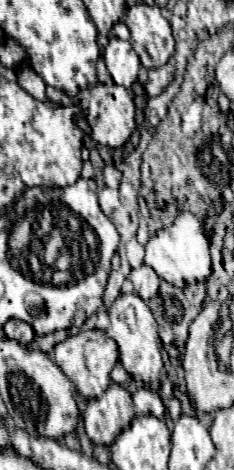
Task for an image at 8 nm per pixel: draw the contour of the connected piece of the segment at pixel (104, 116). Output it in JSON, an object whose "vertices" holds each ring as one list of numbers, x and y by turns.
{"vertices":[[96,84,92,88,86,88,82,90,76,98,70,98,66,92,62,90,54,90,52,86,46,88,46,96,48,100,52,100,54,104,80,104,83,113,90,126,90,136,94,142,102,144,102,146,108,146,108,148,120,148,128,142,132,130,134,130,134,100,132,96,128,94,126,88,120,88,120,86,106,86,106,84]]}

